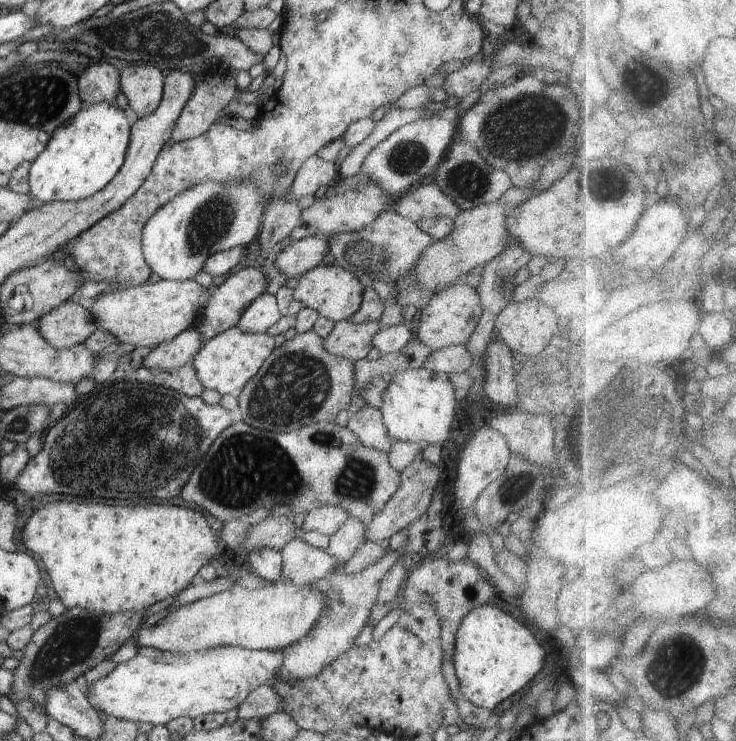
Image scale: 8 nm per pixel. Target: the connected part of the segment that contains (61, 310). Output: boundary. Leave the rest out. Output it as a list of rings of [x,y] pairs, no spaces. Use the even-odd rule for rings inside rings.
[[[66,301],[44,314],[37,330],[50,346],[64,350],[83,344],[97,329],[90,310],[82,304]]]

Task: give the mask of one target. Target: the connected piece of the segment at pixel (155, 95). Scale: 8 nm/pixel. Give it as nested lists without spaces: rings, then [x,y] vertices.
[[[134,64],[120,71],[120,89],[138,118],[152,114],[162,101],[163,73],[158,66]]]

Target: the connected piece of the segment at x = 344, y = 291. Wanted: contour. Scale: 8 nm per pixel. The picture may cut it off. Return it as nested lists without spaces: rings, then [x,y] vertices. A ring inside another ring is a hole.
[[[337,265],[316,266],[308,270],[298,280],[293,296],[303,307],[309,307],[318,312],[319,317],[325,317],[334,323],[350,319],[363,302],[363,283],[352,272],[348,272]]]

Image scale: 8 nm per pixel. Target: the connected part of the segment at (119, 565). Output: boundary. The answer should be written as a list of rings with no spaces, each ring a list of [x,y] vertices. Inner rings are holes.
[[[48,502],[34,512],[22,532],[22,545],[45,564],[54,590],[67,609],[79,607],[108,615],[132,611],[144,612],[151,605],[182,592],[204,564],[225,552],[220,538],[198,509],[149,504],[146,506],[108,506],[88,502]]]

